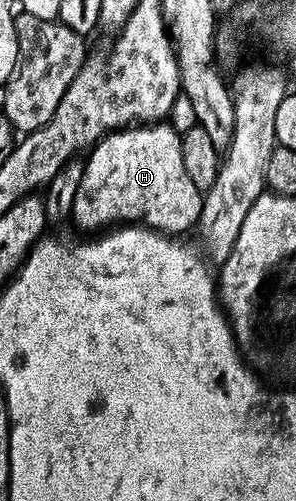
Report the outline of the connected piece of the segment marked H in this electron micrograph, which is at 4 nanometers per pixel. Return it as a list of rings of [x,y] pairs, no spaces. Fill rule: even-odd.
[[[139,124],[131,126],[125,130],[115,130],[107,133],[106,137],[100,139],[98,143],[89,151],[85,159],[84,180],[80,180],[80,188],[76,192],[74,201],[74,213],[72,222],[75,222],[82,230],[86,232],[102,232],[107,228],[117,227],[119,224],[137,224],[139,226],[148,226],[151,230],[158,230],[162,234],[171,236],[185,235],[185,230],[193,231],[198,225],[198,217],[202,211],[203,191],[196,188],[192,176],[188,176],[188,168],[184,164],[184,152],[182,151],[182,135],[169,124]]]

